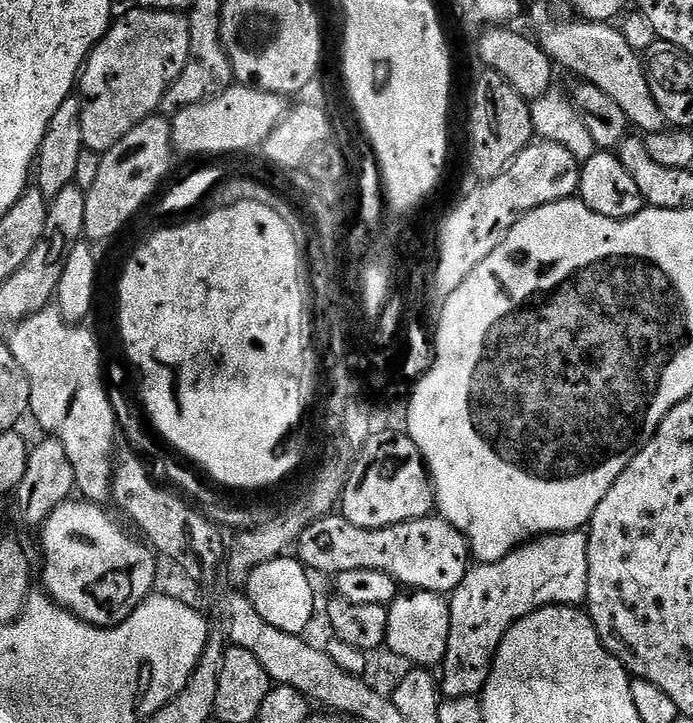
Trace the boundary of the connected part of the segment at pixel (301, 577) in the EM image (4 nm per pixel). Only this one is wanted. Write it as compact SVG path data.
M285 554L276 560L262 562L262 566L258 566L248 575L246 595L254 610L258 610L258 614L266 618L270 626L278 626L278 630L298 636L307 633L307 628L316 616L316 592L312 589L311 578L313 579L309 569L299 559Z

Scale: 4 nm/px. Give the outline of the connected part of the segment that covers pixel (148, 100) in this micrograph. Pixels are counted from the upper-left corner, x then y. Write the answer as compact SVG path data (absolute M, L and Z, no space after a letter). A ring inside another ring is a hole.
M137 7L117 19L108 32L97 42L84 64L84 71L78 81L78 99L82 116L82 138L87 151L109 152L114 145L122 142L134 126L159 109L166 90L182 74L190 54L190 30L187 15L179 12L150 12Z

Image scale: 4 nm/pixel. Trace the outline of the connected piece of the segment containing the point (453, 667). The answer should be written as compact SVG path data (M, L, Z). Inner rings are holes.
M583 531L550 532L535 537L506 554L498 562L477 563L469 567L466 578L451 592L449 642L439 677L441 693L447 698L479 697L488 681L488 669L496 657L504 635L522 618L551 604L580 606L588 599L588 537Z

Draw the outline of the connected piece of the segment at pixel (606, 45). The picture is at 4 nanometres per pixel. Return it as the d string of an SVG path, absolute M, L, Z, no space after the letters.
M536 4L532 8L532 20L536 23L535 35L538 43L552 60L553 65L573 72L585 84L598 86L626 114L629 125L641 133L663 132L666 125L662 110L658 110L658 102L654 102L654 94L650 94L650 86L644 77L644 62L641 53L632 49L632 44L608 22L589 22L579 18L563 20L555 16L544 4Z

